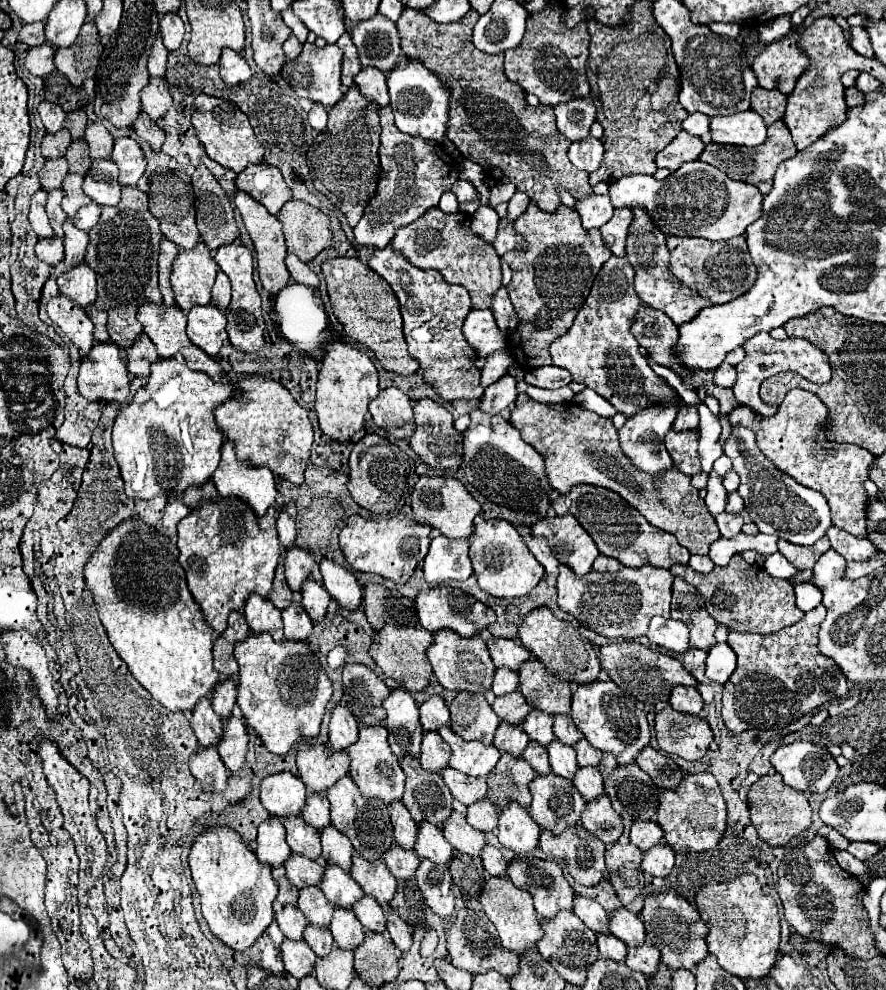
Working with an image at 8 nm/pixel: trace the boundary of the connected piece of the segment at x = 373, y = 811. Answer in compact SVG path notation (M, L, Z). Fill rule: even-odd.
M343 777L335 783L335 787L331 787L327 791L327 799L331 803L331 821L333 827L339 829L341 833L345 833L355 851L367 859L367 861L379 861L383 859L385 851L389 851L391 843L393 843L393 835L389 829L389 811L381 801L367 801L361 797L357 785L351 781L351 777ZM379 837L379 839L377 839Z

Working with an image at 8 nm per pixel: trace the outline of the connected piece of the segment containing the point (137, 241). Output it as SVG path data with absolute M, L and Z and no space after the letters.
M123 187L119 205L101 207L99 225L89 233L85 263L97 275L95 307L107 313L107 331L121 351L129 351L139 333L143 333L143 327L135 317L137 309L145 303L163 305L163 297L157 287L157 257L161 241L163 233L159 229L159 219L149 213L147 195L137 187Z

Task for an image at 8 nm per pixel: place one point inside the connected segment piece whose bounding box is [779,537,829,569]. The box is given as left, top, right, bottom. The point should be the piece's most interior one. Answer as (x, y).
(802, 557)

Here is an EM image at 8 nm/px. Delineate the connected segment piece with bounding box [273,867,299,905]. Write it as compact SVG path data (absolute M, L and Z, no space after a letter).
M279 867L279 869L275 869L275 871L273 871L273 875L275 875L277 885L279 885L277 903L279 903L279 905L297 905L299 889L295 889L295 887L287 881L287 877L285 877L285 873L283 873L283 869L281 869L281 867Z

